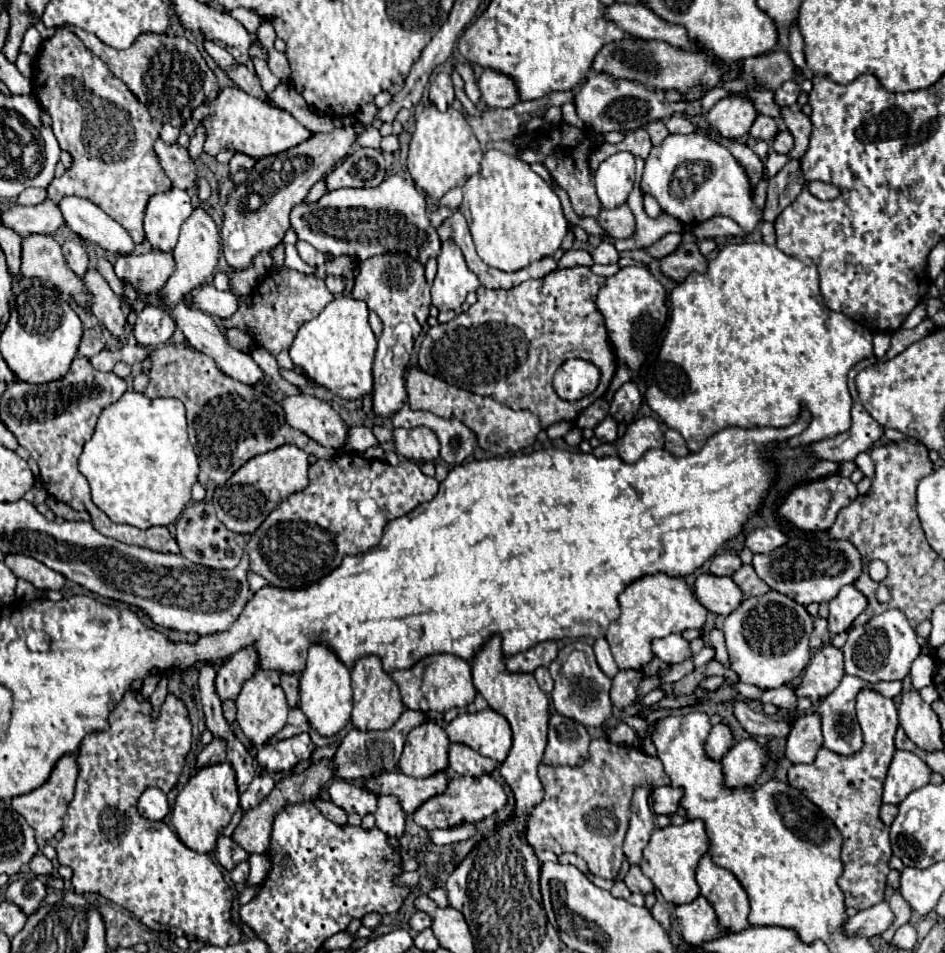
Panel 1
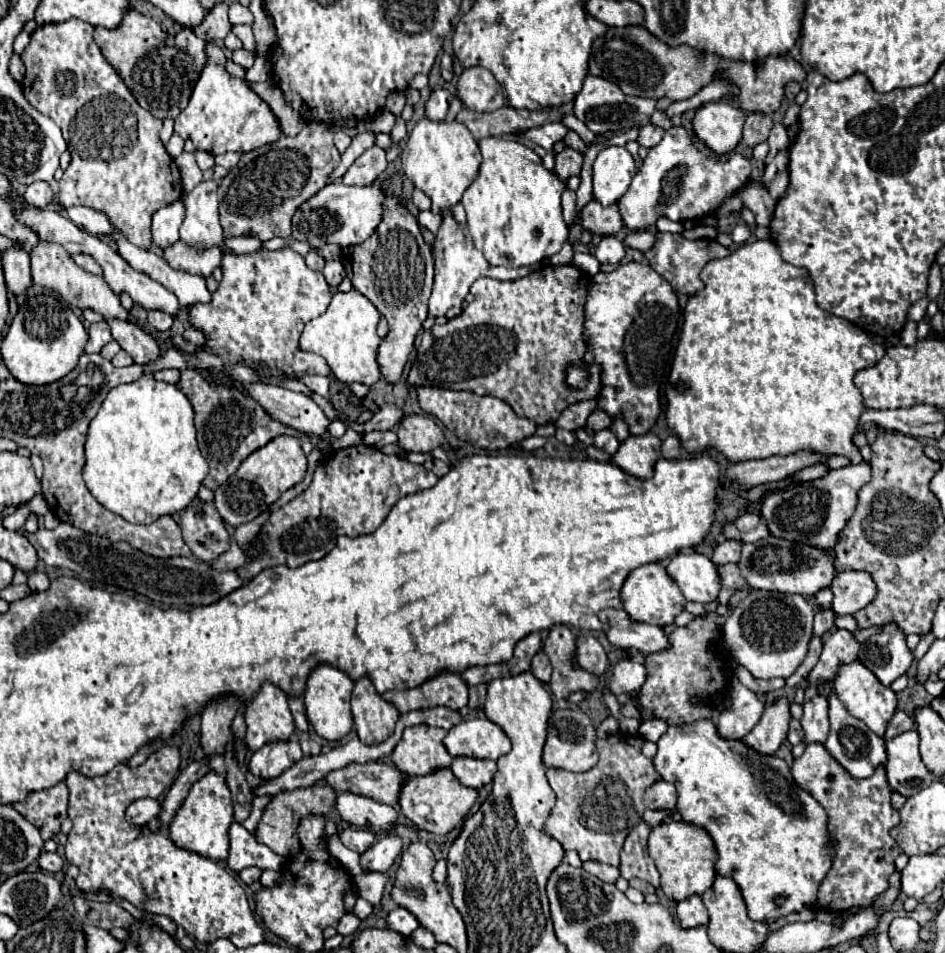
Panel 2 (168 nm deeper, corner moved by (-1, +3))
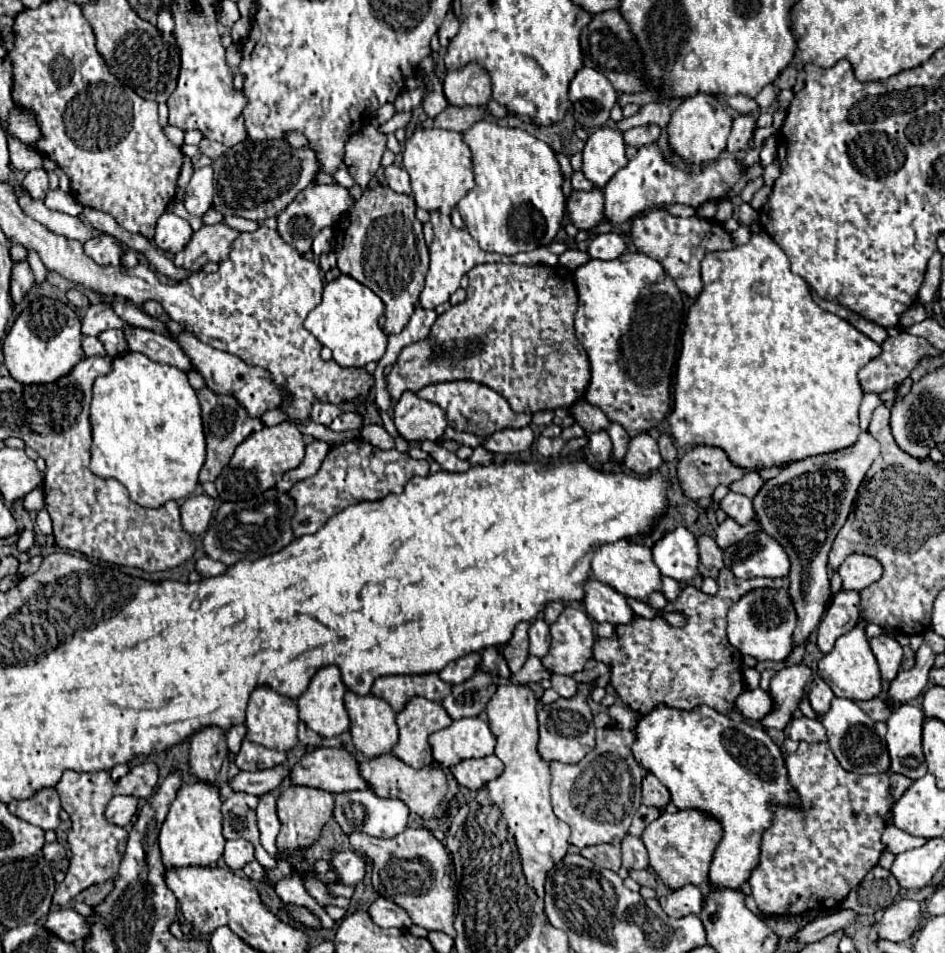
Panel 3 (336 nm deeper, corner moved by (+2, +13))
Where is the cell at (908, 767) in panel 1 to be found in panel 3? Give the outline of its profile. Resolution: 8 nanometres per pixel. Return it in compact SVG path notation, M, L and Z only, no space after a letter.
M901 705L887 721L887 749L891 771L909 779L921 779L927 773L927 763L921 751L923 711L915 705Z

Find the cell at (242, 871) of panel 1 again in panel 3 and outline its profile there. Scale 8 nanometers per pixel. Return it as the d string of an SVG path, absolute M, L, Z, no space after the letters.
M251 861L251 863L247 863L245 867L243 867L243 873L249 877L249 879L253 879L253 881L263 881L263 867L257 863L257 861Z

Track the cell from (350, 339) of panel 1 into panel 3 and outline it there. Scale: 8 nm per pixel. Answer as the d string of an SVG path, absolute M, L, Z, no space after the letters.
M341 275L325 285L323 301L307 315L305 329L313 333L321 345L331 349L333 359L341 367L365 367L371 361L379 361L387 349L387 335L377 325L381 315L381 299L353 277Z

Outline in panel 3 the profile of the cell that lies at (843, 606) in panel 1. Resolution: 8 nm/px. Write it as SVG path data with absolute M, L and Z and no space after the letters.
M853 553L841 563L837 573L843 581L845 591L861 591L881 577L883 567L881 567L881 563L877 563L877 559L873 559L869 555Z

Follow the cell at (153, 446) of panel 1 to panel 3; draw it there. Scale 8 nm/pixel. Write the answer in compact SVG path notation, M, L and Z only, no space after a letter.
M127 353L121 355L113 361L113 371L109 375L103 375L95 381L93 385L93 401L91 401L91 425L93 425L93 445L91 445L91 471L97 477L103 479L117 479L119 483L125 485L125 489L129 491L129 497L133 503L141 505L141 507L161 507L163 503L167 503L169 499L185 499L189 493L195 491L195 487L199 485L199 471L205 463L205 435L203 435L203 423L201 423L201 409L197 403L197 395L195 389L189 385L187 375L171 365L165 363L157 363L151 361L149 357L141 355L141 353Z

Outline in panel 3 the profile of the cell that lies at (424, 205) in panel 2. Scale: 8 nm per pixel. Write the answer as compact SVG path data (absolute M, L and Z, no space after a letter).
M389 165L385 167L385 179L387 179L387 185L395 191L395 193L405 193L405 195L411 195L411 183L409 183L409 175L403 167L397 167L397 165Z

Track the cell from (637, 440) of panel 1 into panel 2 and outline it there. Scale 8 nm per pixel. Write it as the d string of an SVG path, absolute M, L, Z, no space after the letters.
M652 433L640 437L628 437L618 453L614 463L620 465L632 477L652 477L652 465L660 459L660 439Z

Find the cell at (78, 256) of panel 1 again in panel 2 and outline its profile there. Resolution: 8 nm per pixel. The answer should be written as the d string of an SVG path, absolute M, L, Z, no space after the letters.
M74 255L72 259L74 259L76 265L80 265L84 271L88 271L88 273L92 273L92 275L102 275L102 273L100 273L100 265L96 265L96 261L94 261L92 257L88 257L88 255Z

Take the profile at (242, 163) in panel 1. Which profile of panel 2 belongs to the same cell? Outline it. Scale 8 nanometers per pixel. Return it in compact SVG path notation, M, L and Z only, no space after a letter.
M222 153L222 155L216 155L214 159L216 159L216 165L232 169L240 161L240 155L238 153Z

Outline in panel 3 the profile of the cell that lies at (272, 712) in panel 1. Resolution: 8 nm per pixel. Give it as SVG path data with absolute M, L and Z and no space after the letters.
M259 685L251 693L249 707L247 707L247 721L245 721L249 741L271 749L275 747L279 751L289 751L297 745L297 721L299 721L299 711L289 697L279 695L275 689L267 685Z

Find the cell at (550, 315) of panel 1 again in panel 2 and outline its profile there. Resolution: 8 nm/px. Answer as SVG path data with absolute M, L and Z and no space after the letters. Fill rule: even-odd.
M544 265L542 269L530 273L530 275L522 277L522 279L516 279L516 281L498 281L498 279L490 279L490 277L480 277L480 279L476 279L476 281L472 283L472 287L470 287L470 293L474 293L476 299L474 299L472 303L468 303L468 305L462 309L462 313L460 313L458 317L450 319L450 321L444 323L444 325L434 325L430 331L426 331L426 333L422 335L422 343L420 343L420 347L418 347L418 355L416 355L416 359L414 359L412 367L410 367L410 373L408 373L408 377L406 377L408 387L416 389L416 387L430 387L430 385L432 385L432 387L440 387L440 389L472 391L472 393L476 393L476 395L492 395L492 397L498 397L498 399L506 401L506 403L514 409L514 413L516 413L518 417L526 417L526 419L530 419L530 421L534 421L536 425L554 423L566 407L570 407L570 405L574 405L574 403L580 403L580 401L586 401L586 399L596 399L598 393L600 393L600 389L602 389L602 383L600 383L600 373L602 373L602 369L600 369L598 363L584 365L584 359L582 359L582 355L584 355L584 351L586 351L586 337L584 337L584 333L582 333L584 301L586 301L586 289L584 289L584 287L588 287L588 283L590 283L590 277L588 277L586 273L582 273L580 269L572 267L572 265L562 265L562 267ZM570 365L584 365L584 367L586 367L586 371L588 371L588 381L586 381L586 385L584 385L582 389L574 389L574 387L566 385L566 369L568 369Z

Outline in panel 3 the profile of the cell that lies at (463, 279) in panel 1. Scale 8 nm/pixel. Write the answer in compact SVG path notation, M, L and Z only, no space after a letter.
M433 211L431 213L431 223L433 223L435 239L433 239L433 243L429 247L431 267L429 267L429 273L427 273L427 279L425 279L425 289L423 289L421 297L419 297L419 305L423 309L435 309L437 305L447 303L449 297L459 289L461 277L469 269L479 265L479 263L517 263L517 265L537 265L537 263L543 263L543 265L557 265L557 255L551 253L547 247L537 247L533 251L525 251L525 253L517 253L517 255L511 255L511 257L503 257L503 255L497 255L497 253L483 251L479 247L479 243L469 235L467 229L453 227L449 215Z

